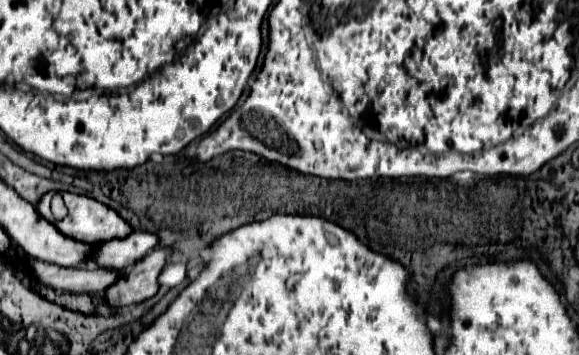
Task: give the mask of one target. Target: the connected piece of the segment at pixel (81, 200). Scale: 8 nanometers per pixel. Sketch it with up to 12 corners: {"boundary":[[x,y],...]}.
{"boundary":[[52,191],[36,211],[66,237],[98,243],[126,237],[130,225],[104,203],[60,193],[64,219],[50,211]]}

